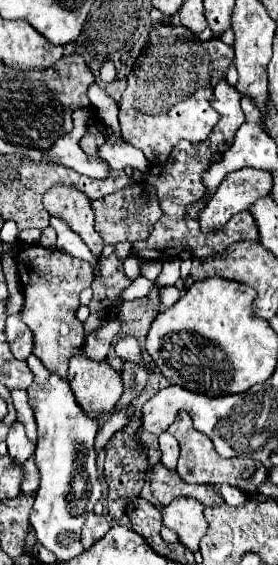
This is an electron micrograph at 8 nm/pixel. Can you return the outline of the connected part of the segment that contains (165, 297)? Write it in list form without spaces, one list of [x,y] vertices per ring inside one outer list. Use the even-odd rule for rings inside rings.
[[[159,286],[159,298],[163,308],[169,308],[179,300],[179,290],[175,286]]]

